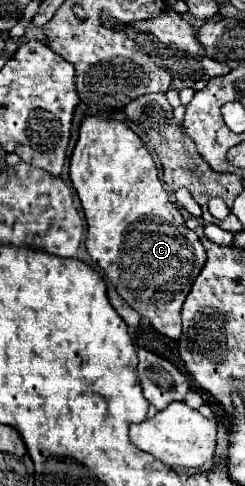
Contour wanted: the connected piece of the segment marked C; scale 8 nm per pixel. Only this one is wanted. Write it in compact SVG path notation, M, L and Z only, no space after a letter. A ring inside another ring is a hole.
M86 114L80 122L78 142L70 158L70 180L74 190L78 192L86 214L86 250L92 256L92 260L98 262L98 266L106 274L106 280L114 284L118 294L140 316L148 318L152 326L164 336L178 340L182 336L180 308L192 288L192 282L196 280L206 262L206 250L200 244L200 238L186 228L184 216L180 214L178 206L170 202L168 192L162 188L158 168L146 144L132 128L128 128L120 120Z

